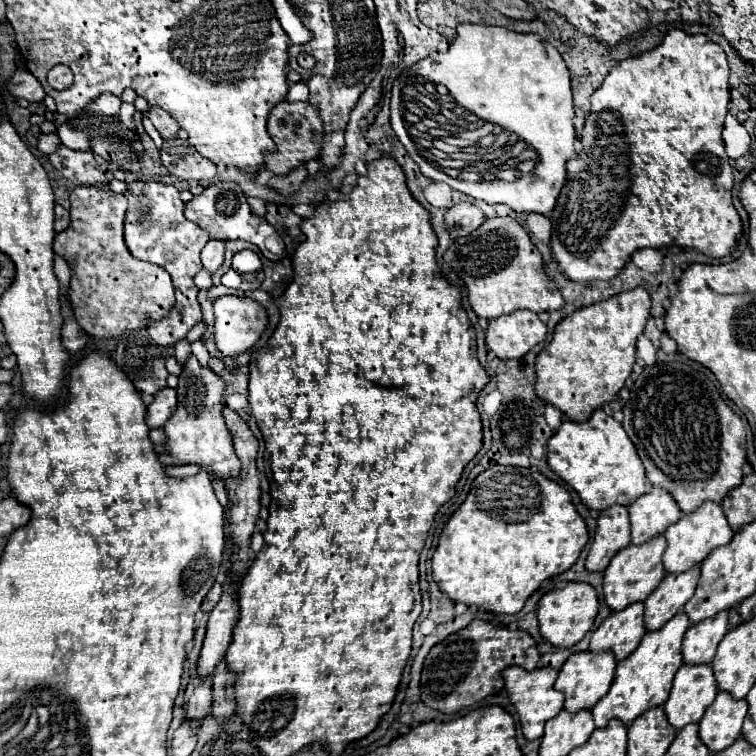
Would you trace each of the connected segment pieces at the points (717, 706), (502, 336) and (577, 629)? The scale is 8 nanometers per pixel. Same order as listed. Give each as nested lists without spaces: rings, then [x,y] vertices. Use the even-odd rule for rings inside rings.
[[[718,692],[714,704],[700,720],[700,738],[710,752],[722,752],[742,736],[742,722],[746,714],[746,700],[734,700],[728,692]]]
[[[516,310],[512,314],[490,320],[486,330],[488,348],[502,360],[522,358],[530,348],[546,338],[546,324],[532,310]]]
[[[568,582],[564,588],[552,590],[544,594],[538,602],[538,624],[540,624],[540,634],[546,642],[558,648],[572,648],[578,644],[594,624],[594,618],[598,614],[598,596],[596,590],[590,584],[582,582]]]

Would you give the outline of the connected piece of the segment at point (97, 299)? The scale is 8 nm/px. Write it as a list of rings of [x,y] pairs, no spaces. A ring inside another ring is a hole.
[[[76,186],[70,194],[70,226],[58,234],[58,254],[68,260],[72,266],[70,280],[70,300],[74,308],[74,318],[80,328],[98,340],[104,338],[120,338],[128,332],[140,330],[148,320],[164,318],[174,304],[174,288],[168,272],[160,266],[140,262],[132,258],[124,244],[124,214],[126,214],[126,198],[122,194],[114,194],[110,188],[102,186]]]

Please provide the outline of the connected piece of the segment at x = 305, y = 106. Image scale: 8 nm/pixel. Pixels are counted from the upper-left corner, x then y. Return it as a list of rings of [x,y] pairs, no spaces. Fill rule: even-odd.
[[[280,102],[268,116],[268,134],[276,142],[276,150],[264,154],[264,166],[274,174],[286,174],[304,162],[316,160],[322,150],[322,120],[310,102]]]

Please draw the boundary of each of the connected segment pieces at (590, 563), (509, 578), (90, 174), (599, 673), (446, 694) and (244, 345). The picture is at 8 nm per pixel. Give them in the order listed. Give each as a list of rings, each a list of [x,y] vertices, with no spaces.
[[[612,506],[602,510],[598,518],[596,536],[592,542],[592,548],[586,558],[586,570],[588,572],[604,572],[622,548],[630,544],[630,518],[628,510],[624,506]]]
[[[494,464],[474,480],[468,498],[446,522],[432,556],[432,576],[438,588],[454,602],[496,614],[516,614],[546,578],[560,576],[578,560],[586,542],[586,524],[572,506],[570,494],[560,484],[534,468]]]
[[[60,146],[54,154],[48,156],[48,160],[64,174],[64,178],[76,184],[108,184],[104,172],[98,168],[98,162],[90,152],[78,152]]]
[[[578,652],[572,654],[566,664],[562,666],[558,680],[554,684],[554,688],[558,688],[560,692],[564,692],[566,702],[564,708],[568,712],[580,712],[580,710],[592,710],[594,704],[606,696],[606,692],[610,690],[610,684],[614,680],[614,668],[616,668],[616,658],[612,652],[602,652],[602,654],[594,654],[594,652]]]
[[[474,620],[470,626],[436,644],[426,656],[422,670],[422,702],[444,714],[456,714],[500,692],[504,688],[500,676],[504,668],[520,666],[524,670],[536,670],[538,662],[540,652],[528,632],[496,628],[484,620]]]
[[[248,296],[216,298],[214,314],[214,340],[224,356],[236,356],[252,348],[268,326],[266,308]]]

